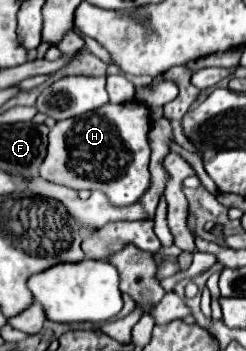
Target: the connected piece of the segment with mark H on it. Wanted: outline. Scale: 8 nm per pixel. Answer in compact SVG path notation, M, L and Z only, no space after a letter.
M128 101L128 103L106 103L100 109L94 109L82 117L72 117L58 121L50 133L48 133L48 155L40 167L40 177L58 185L66 185L70 189L98 189L108 195L108 199L118 205L132 205L136 203L142 193L150 185L150 143L148 143L148 131L150 131L150 111L140 101Z

